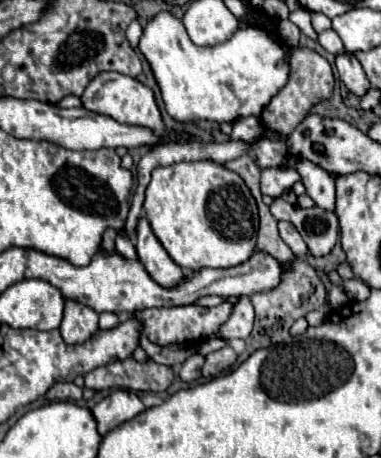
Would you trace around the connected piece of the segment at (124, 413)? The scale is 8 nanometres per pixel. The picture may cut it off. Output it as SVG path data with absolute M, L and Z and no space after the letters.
M114 390L92 408L92 416L96 420L98 434L104 436L118 424L132 420L142 410L144 404L132 390Z

